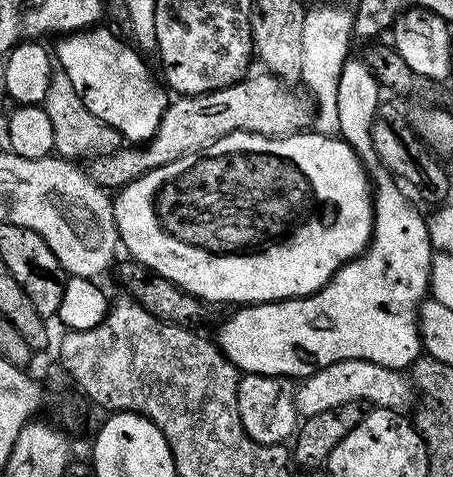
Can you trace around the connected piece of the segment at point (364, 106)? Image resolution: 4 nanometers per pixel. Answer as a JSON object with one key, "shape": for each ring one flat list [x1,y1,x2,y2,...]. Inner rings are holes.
{"shape":[[351,57,343,65,343,73,339,73,339,135,344,139,347,145,351,145,351,149,361,159,361,164,365,166,365,170,369,173,369,182,373,192,373,235,369,239,369,245,350,263,345,263,338,269,331,278,316,291,314,295,302,295,299,299,279,299,276,303,255,303,252,305,241,305,236,308,237,311,215,334,215,342,220,347,221,352,225,354,226,359,230,363,237,366,238,372,246,375,280,375,282,377,304,377,315,373,319,369,323,369,327,365,331,365,335,361,347,361,348,359,362,359,363,361,371,361,375,365,383,365,390,367,396,371,412,368,413,362,422,354,421,346,421,329,419,326,419,308,426,298,427,292,430,290,429,278,431,277,431,265,435,252,435,248,429,241,429,225,426,216,420,215,413,208,413,203,404,195,402,184,389,172,379,161,379,157,373,148,371,141,371,125,378,107,383,102,383,88,377,82,371,69,367,67,360,57]]}

